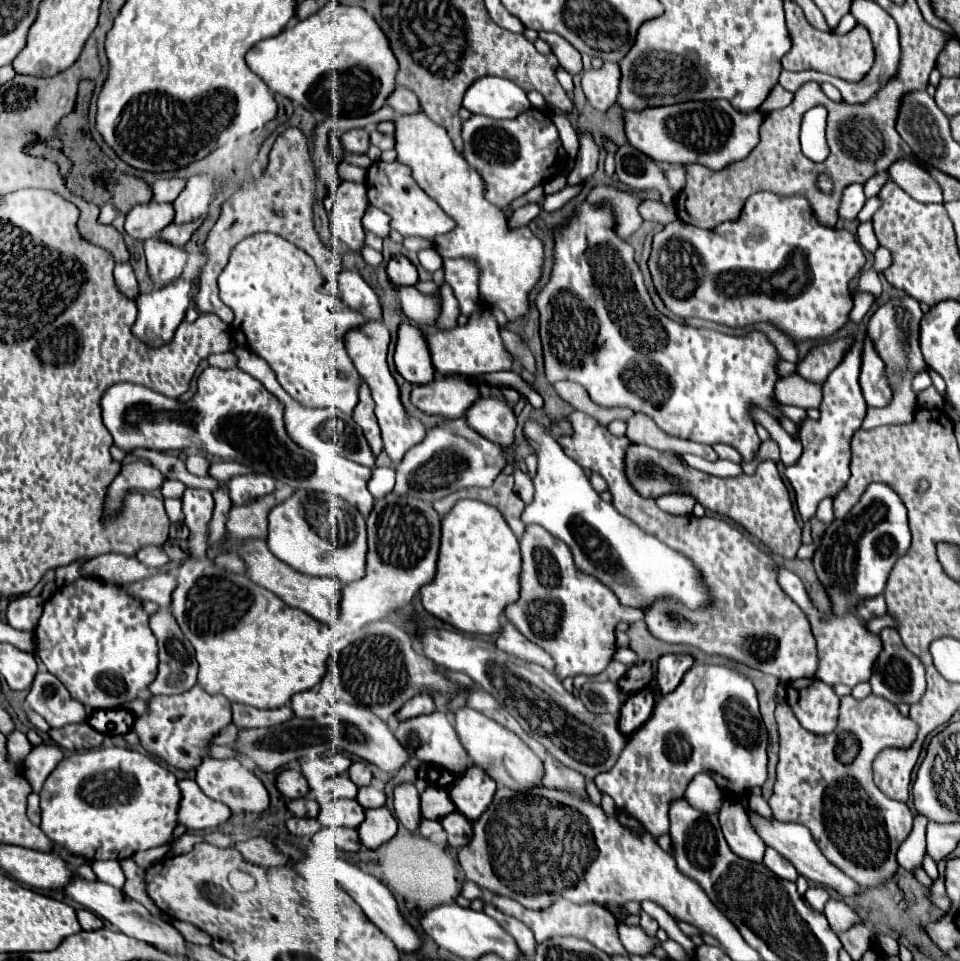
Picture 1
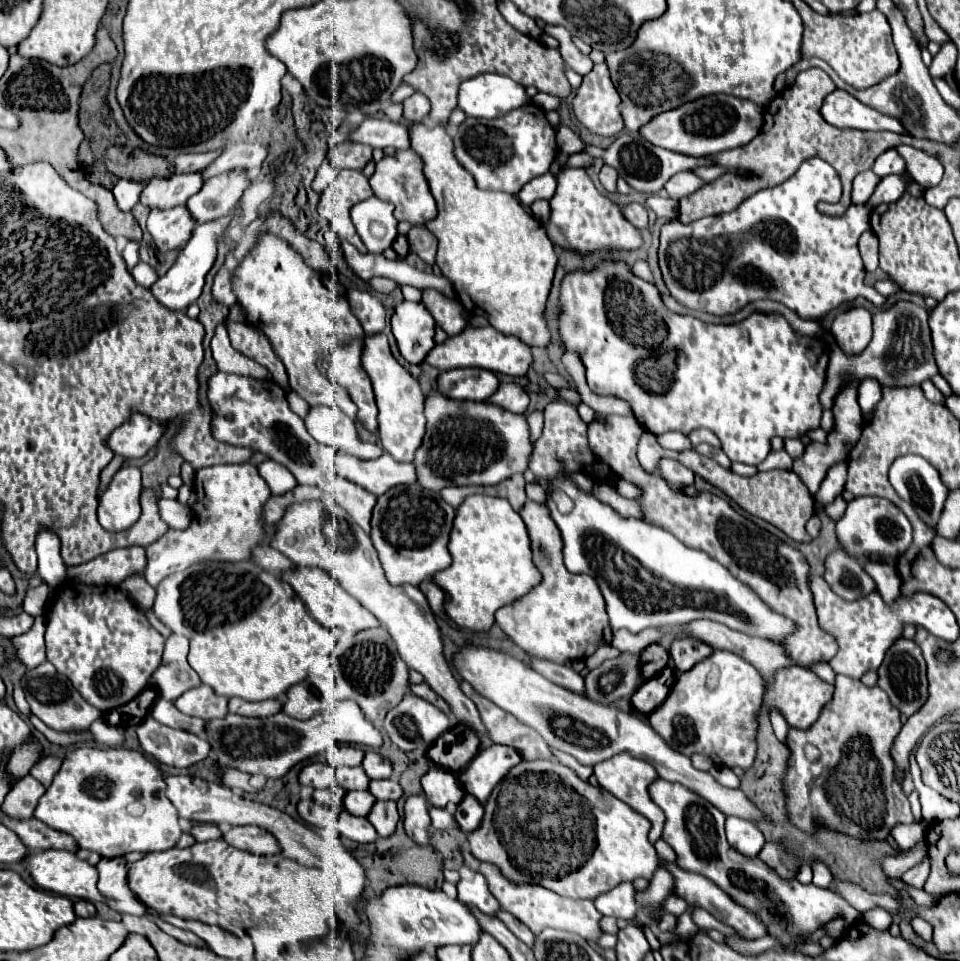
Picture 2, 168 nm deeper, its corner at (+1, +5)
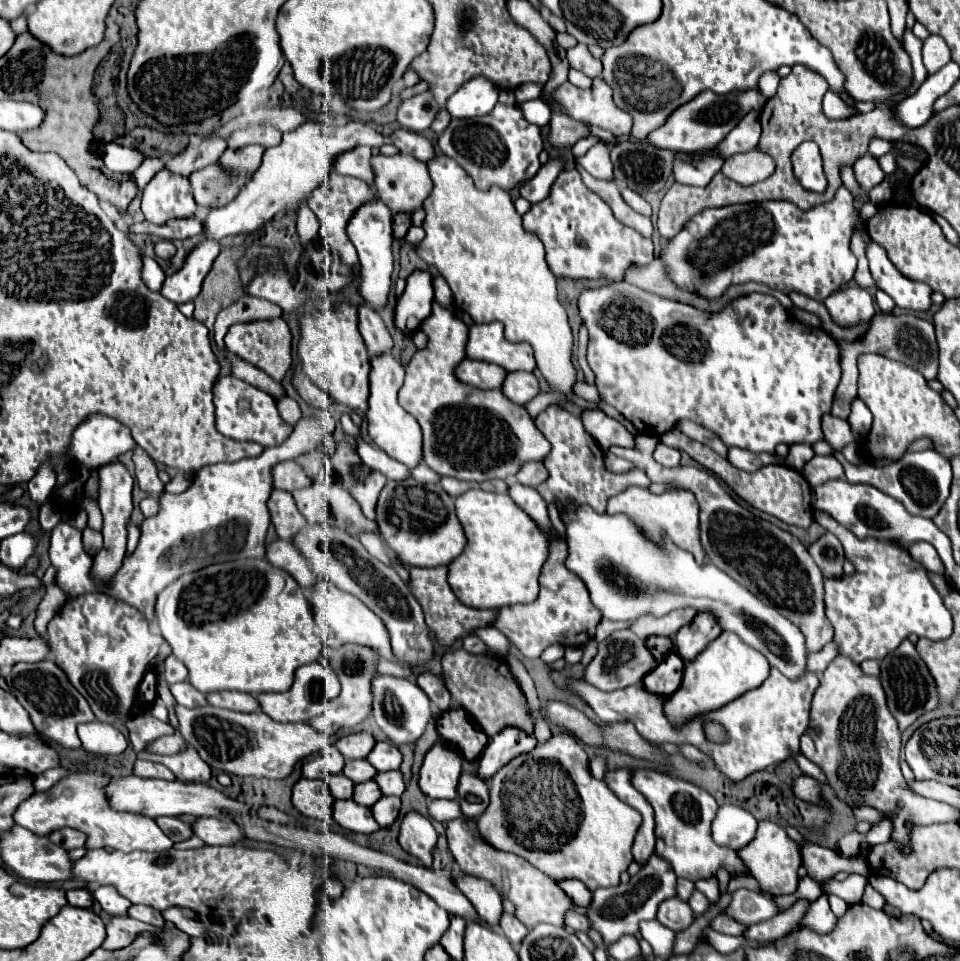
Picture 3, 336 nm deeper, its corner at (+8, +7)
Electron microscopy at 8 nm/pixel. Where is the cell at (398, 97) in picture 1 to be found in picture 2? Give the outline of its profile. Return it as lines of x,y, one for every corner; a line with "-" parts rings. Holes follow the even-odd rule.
420,92
412,94
402,104
404,104
404,118
408,122
424,122
430,114
430,100

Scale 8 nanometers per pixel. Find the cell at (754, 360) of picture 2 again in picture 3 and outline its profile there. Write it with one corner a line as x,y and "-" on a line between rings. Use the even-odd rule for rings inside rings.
609,282
601,288
591,288
591,290
583,290
579,294
579,316
583,320
583,324
589,330
589,348
587,348
587,362
595,374
595,386
599,392
599,398
607,404
611,404
613,408
617,408
617,412
621,416
625,416
641,434
649,434
649,436
661,436
665,430
671,430
673,426
677,426
677,422
681,420
691,420
697,422
701,426
705,426
707,430
715,432
723,444
727,448
745,448
749,452
767,452
773,454
773,448
783,442
783,444
795,444
795,442
805,442
805,444
813,444
817,440
823,440
823,432
821,432
821,416
827,414
831,410
831,400
833,400
833,392
837,388
839,376
841,376
841,368
839,368
839,348
837,342
821,328
815,326
807,326
803,322
799,322
797,318
791,316
787,310
773,298
773,296
763,296
763,294
749,294
743,298
737,298
735,302
731,302
725,310
717,312
717,314
705,314
701,310
695,310
693,306
681,304
681,302
673,302
673,300
665,300
661,296
655,296
651,292
645,292
633,284
627,282

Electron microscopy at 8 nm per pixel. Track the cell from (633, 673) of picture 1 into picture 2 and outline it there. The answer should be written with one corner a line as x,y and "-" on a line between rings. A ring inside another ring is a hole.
650,644
642,650
640,654
640,662
642,662
642,674
644,678
652,678
654,674
658,674
670,660
670,654
664,646
660,644

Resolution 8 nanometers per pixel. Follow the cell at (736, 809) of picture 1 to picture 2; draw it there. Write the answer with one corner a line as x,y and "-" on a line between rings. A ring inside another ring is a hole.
726,816
726,838
734,850
746,856
758,856
766,844
766,838
756,824
738,816

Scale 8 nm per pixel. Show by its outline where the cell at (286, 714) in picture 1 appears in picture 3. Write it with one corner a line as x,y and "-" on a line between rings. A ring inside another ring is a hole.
211,692
207,694
207,702
217,708
237,710
237,712
255,712
259,710
257,698
243,692

